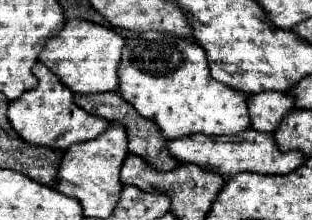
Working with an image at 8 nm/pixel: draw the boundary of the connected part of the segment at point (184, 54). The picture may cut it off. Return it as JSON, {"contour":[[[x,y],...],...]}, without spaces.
{"contour":[[[145,31],[145,33],[121,33],[125,39],[125,47],[121,53],[121,63],[119,63],[119,89],[117,93],[131,103],[137,113],[157,125],[161,131],[163,139],[177,139],[193,133],[203,133],[203,135],[237,135],[245,129],[249,129],[249,113],[247,113],[247,95],[237,93],[231,87],[225,87],[223,83],[217,83],[207,67],[207,57],[205,51],[189,39],[181,39],[171,33],[155,33],[155,31]]]}

